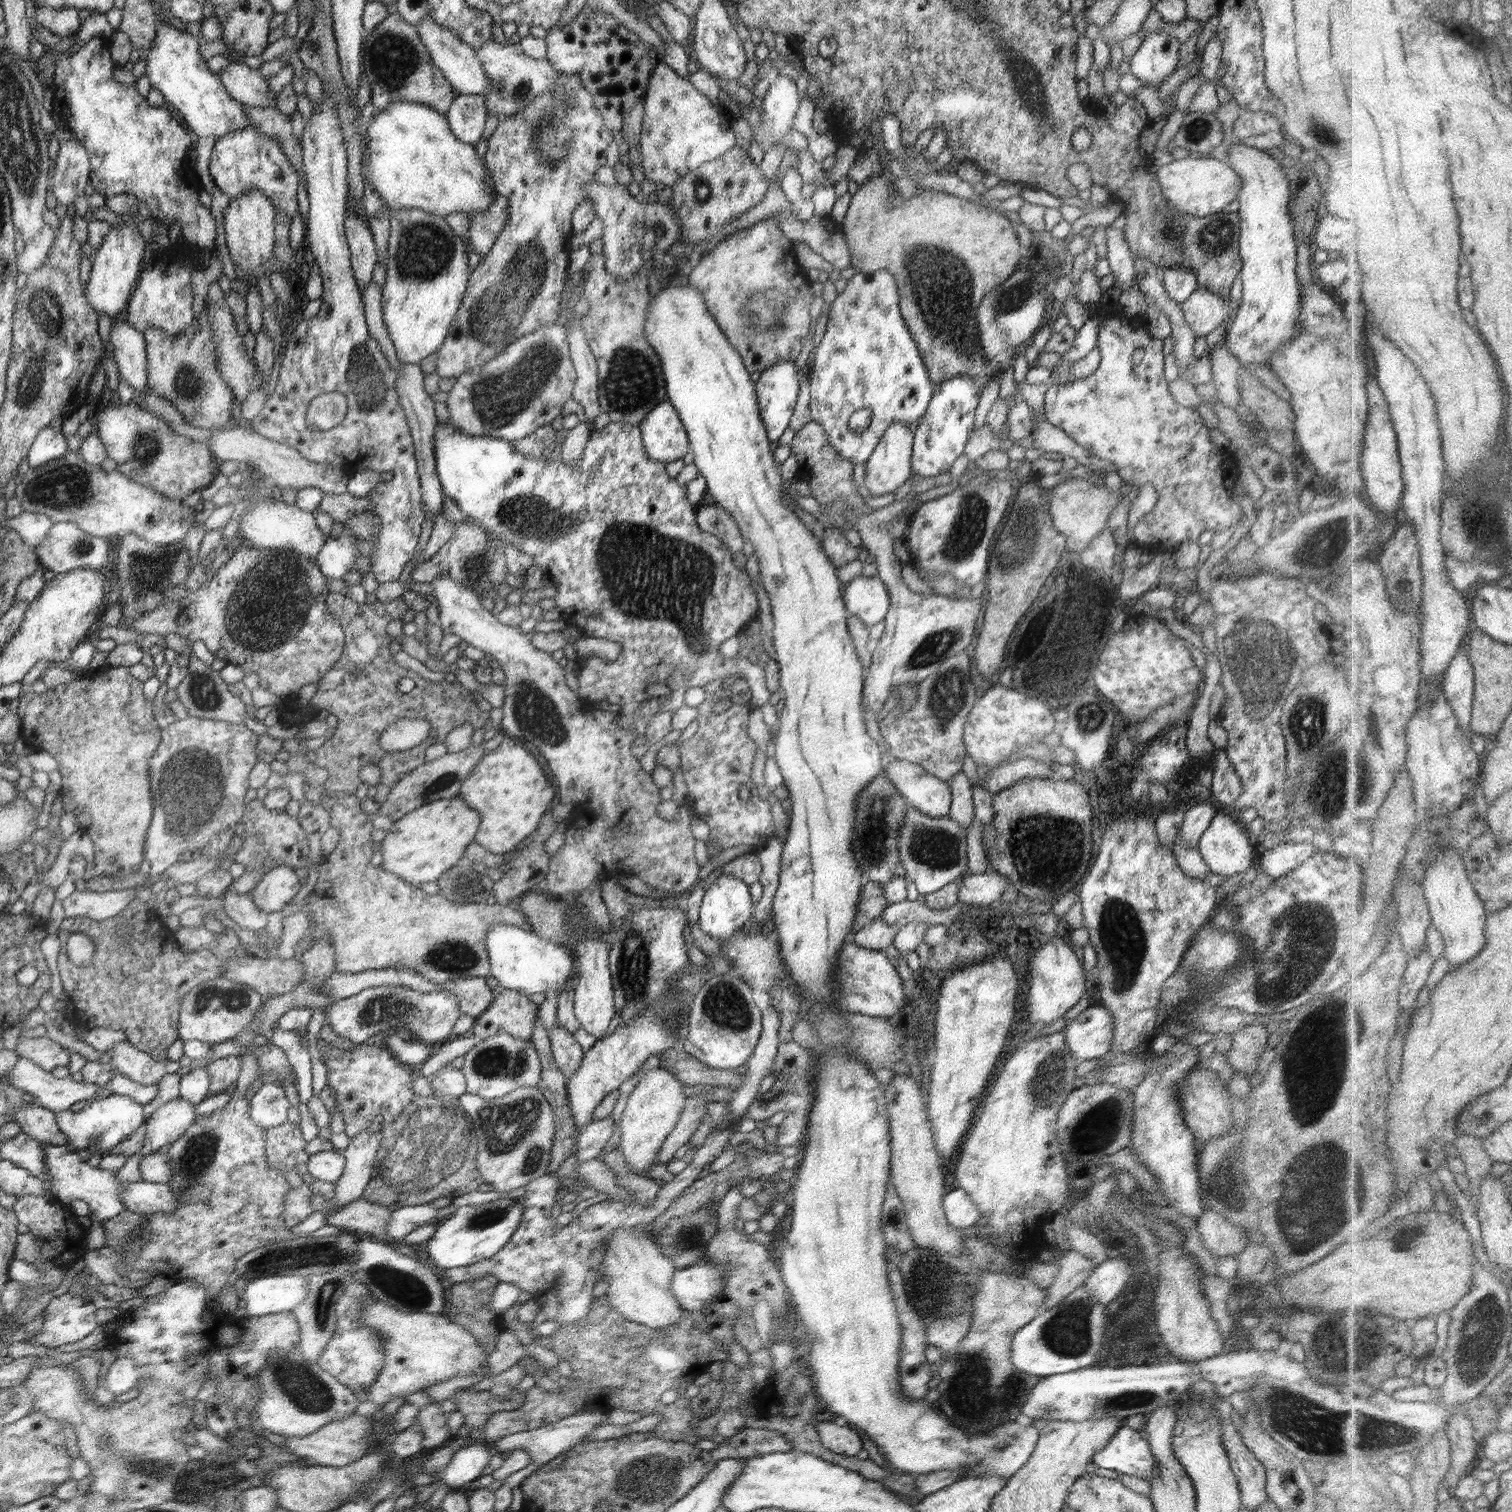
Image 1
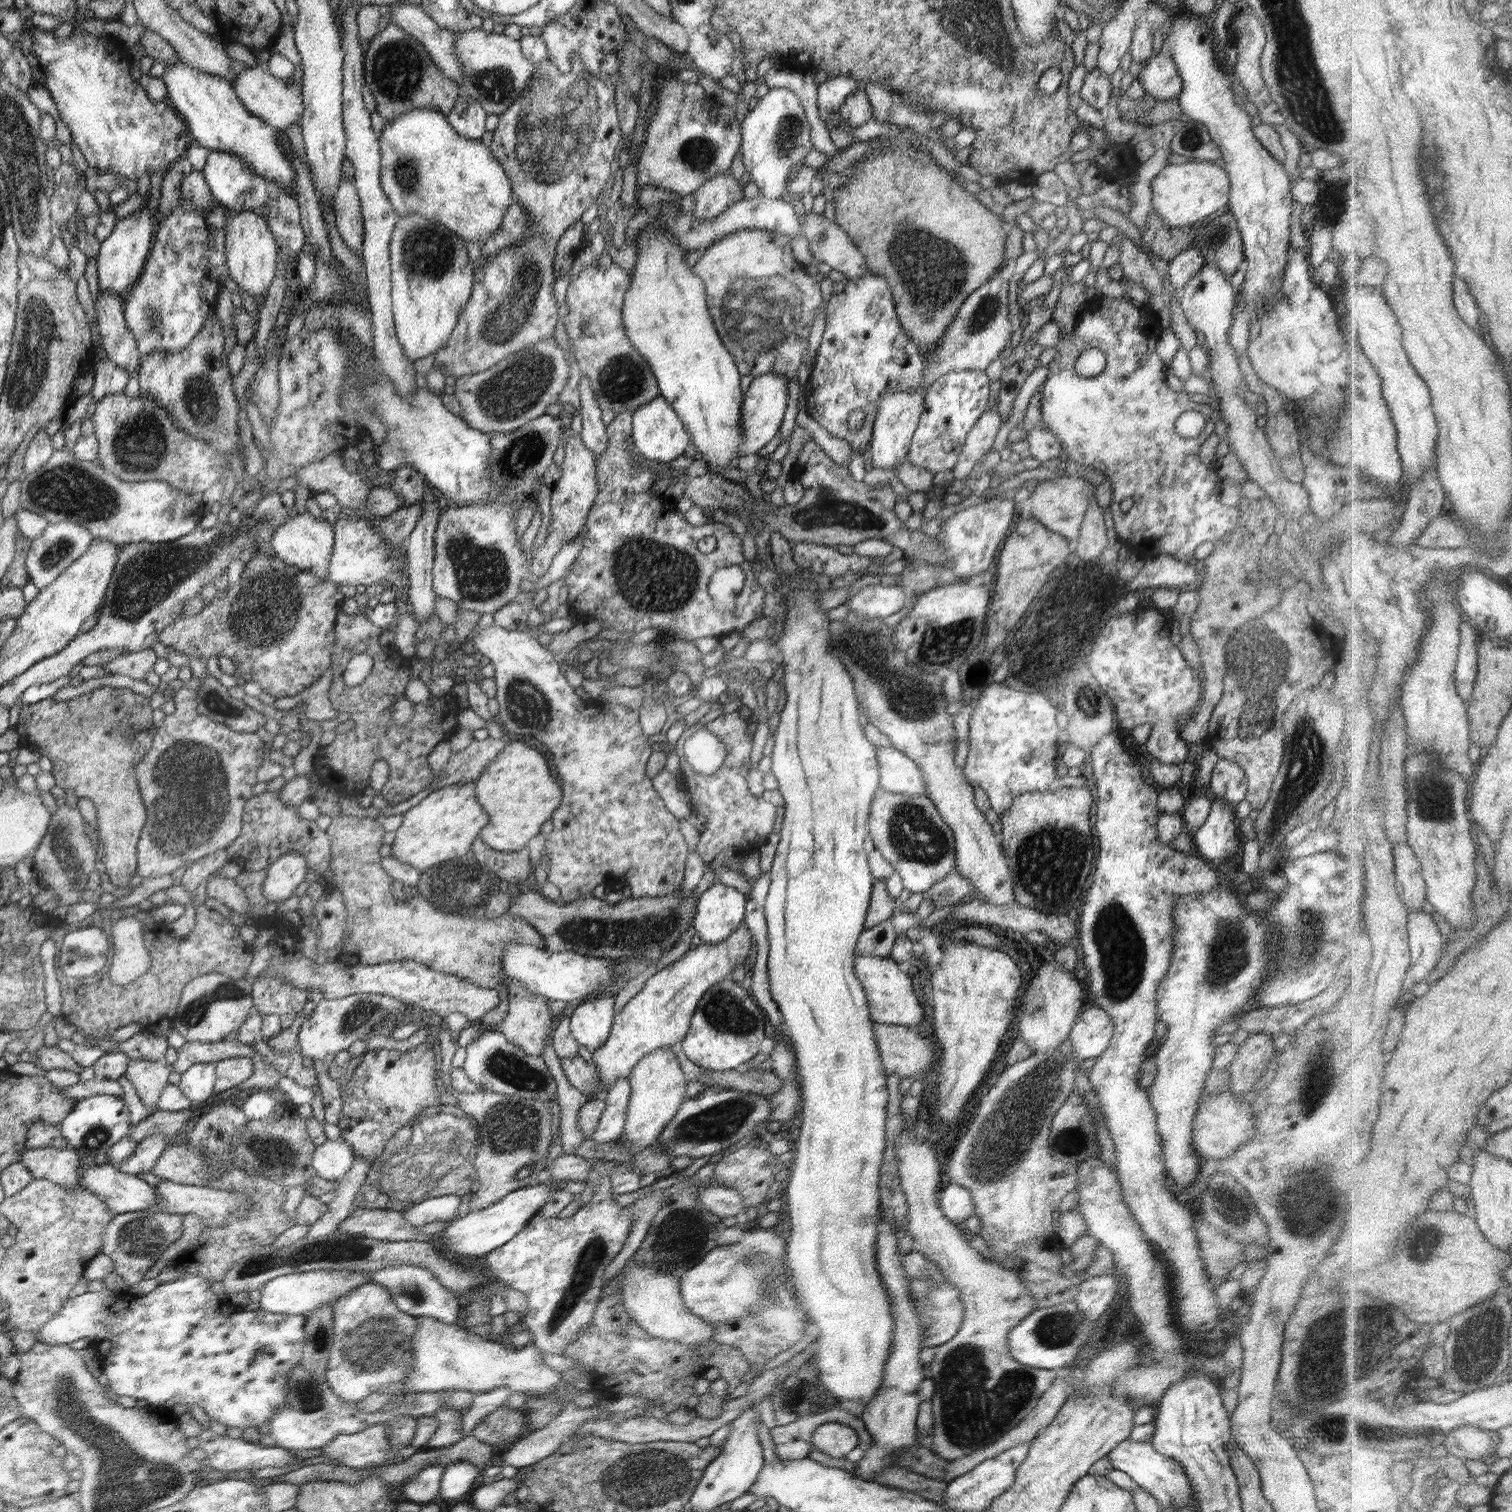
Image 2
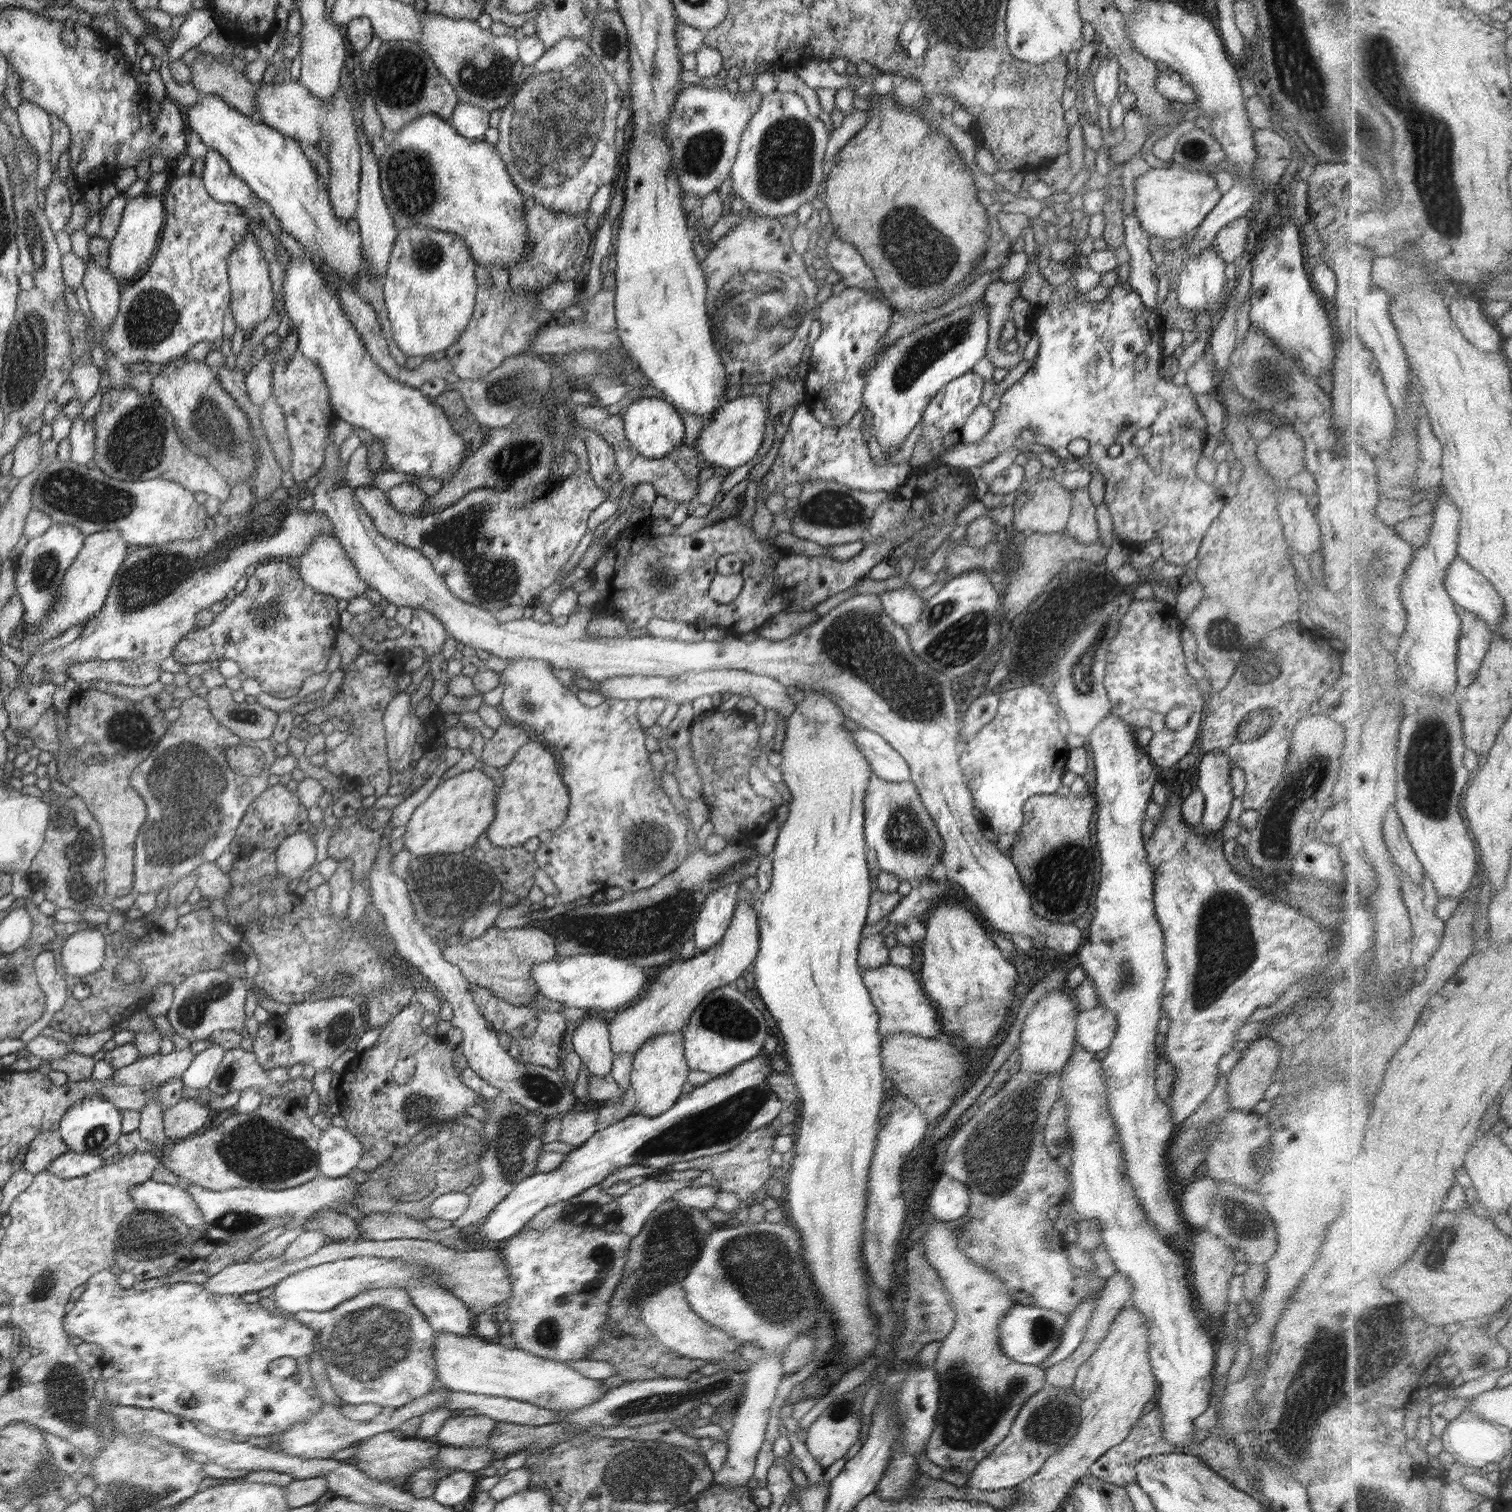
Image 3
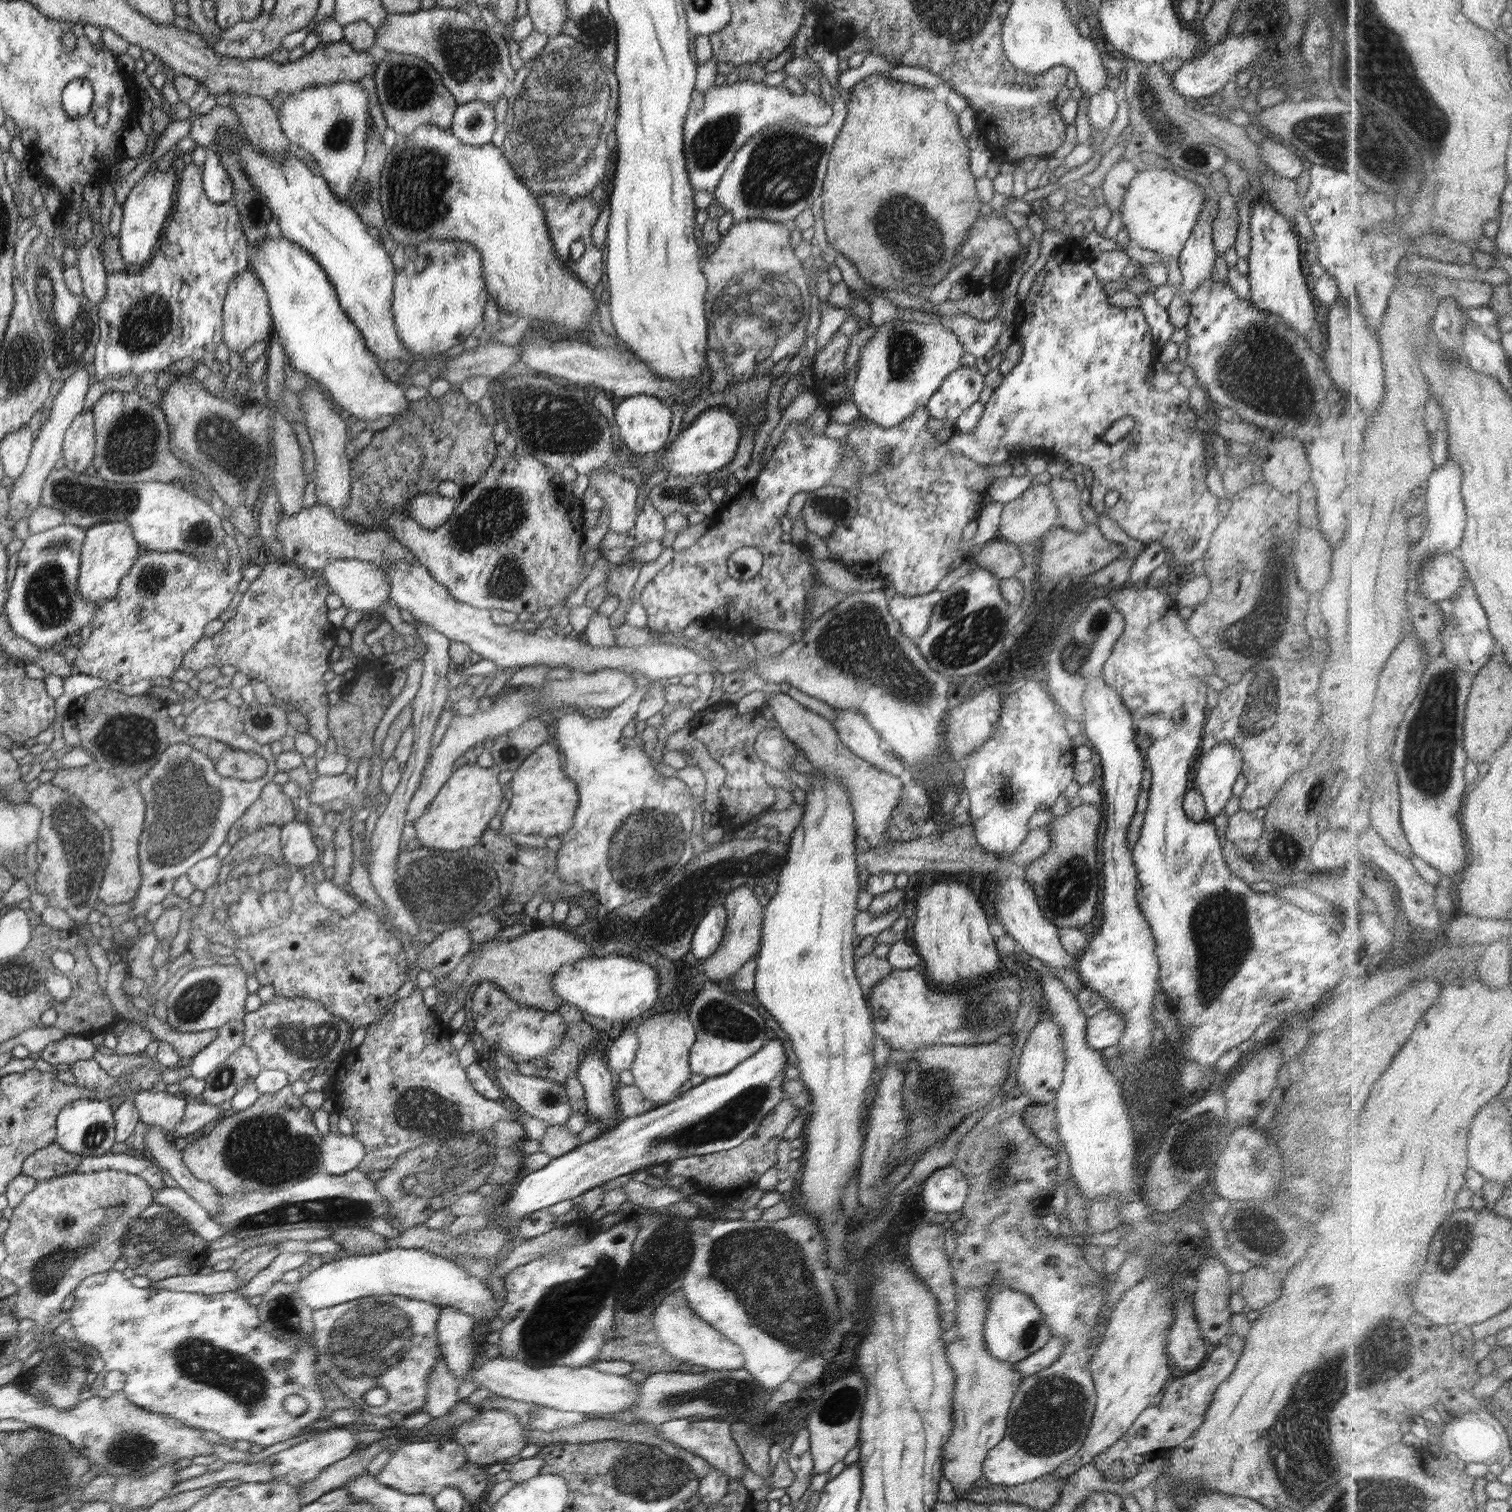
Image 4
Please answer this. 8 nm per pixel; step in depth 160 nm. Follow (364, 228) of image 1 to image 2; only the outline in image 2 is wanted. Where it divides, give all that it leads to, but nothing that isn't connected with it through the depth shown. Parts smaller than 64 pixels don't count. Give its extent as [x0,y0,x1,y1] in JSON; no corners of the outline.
[333,178,363,256]

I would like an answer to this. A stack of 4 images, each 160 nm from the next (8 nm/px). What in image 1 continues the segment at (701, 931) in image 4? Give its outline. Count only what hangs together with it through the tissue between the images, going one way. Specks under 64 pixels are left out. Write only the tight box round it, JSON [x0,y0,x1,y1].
[699,874,754,939]

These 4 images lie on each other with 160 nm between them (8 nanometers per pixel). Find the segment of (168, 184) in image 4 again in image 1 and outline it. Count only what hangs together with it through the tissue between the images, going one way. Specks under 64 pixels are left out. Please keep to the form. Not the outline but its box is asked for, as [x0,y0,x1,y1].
[86,225,146,318]

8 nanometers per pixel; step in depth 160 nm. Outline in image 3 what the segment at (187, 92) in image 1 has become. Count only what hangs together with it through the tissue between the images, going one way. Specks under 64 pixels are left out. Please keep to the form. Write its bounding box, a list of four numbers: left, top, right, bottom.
[184,93,366,286]

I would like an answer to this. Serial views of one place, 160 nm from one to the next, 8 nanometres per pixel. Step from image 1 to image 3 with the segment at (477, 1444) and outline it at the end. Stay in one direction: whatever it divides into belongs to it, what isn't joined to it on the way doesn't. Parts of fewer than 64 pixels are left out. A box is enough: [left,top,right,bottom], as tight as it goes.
[431,1470,477,1509]

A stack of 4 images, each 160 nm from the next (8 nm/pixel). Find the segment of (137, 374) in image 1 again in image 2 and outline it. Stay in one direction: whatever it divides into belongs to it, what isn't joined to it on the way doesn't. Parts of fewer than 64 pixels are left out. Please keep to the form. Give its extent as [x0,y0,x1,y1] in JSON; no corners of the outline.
[96,290,141,376]

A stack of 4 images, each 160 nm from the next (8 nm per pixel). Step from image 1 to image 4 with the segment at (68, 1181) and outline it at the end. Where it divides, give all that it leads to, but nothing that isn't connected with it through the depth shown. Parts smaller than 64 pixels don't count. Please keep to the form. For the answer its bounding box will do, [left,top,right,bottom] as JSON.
[153,1187,226,1242]

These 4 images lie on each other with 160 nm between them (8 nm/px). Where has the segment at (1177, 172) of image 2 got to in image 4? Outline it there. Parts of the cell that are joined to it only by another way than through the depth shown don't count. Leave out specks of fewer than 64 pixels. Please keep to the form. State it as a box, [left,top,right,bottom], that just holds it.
[1120,168,1207,260]

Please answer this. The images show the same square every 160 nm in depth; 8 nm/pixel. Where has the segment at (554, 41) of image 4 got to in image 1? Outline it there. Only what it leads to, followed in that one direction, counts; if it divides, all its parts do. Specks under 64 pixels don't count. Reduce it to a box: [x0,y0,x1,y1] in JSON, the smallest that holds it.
[435,73,618,380]

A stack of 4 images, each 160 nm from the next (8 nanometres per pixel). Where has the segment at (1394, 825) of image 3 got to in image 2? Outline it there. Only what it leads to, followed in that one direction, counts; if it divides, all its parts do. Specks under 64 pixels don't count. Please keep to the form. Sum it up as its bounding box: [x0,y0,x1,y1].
[1395,841,1429,909]

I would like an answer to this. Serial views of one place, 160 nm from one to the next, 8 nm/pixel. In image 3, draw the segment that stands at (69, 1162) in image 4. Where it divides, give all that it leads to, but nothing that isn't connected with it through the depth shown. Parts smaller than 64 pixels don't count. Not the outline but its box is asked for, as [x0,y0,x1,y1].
[23,1131,69,1175]

